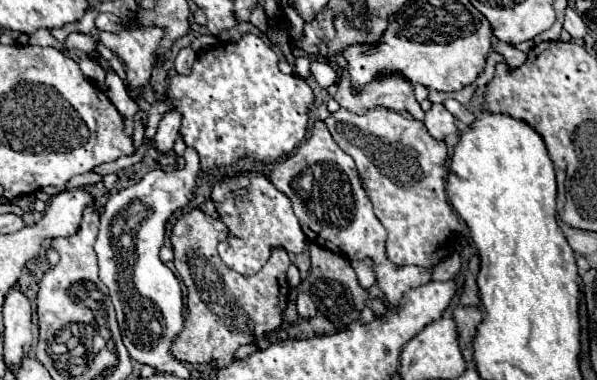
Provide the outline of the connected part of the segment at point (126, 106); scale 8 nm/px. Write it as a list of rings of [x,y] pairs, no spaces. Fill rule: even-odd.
[[[107,73],[107,81],[105,81],[105,87],[103,87],[103,89],[105,89],[107,97],[113,101],[113,105],[119,109],[119,113],[123,113],[123,115],[127,117],[127,121],[125,121],[125,131],[127,131],[129,135],[133,135],[133,129],[131,129],[131,125],[133,125],[133,115],[135,115],[135,111],[137,111],[139,107],[129,99],[127,89],[125,89],[121,77],[115,75],[115,73]]]

